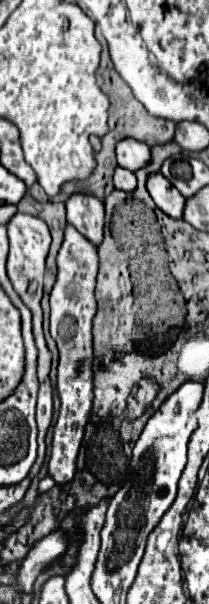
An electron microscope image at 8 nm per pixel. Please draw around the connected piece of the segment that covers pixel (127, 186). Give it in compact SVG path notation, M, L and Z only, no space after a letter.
M116 167L114 169L114 187L122 189L126 193L132 193L136 189L136 177L134 177L134 173L124 169L124 167Z

